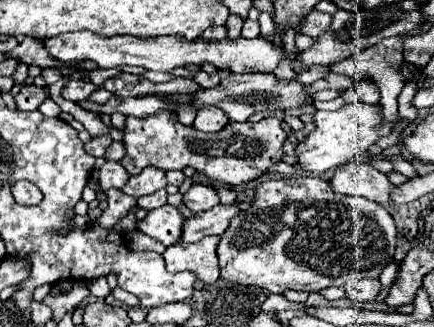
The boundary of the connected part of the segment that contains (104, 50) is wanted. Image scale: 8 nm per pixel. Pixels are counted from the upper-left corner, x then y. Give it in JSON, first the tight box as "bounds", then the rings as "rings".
{"bounds":[45,31,287,73],"rings":[[[77,31],[77,33],[65,33],[57,35],[45,41],[45,47],[51,57],[61,61],[81,61],[89,59],[95,61],[101,69],[109,67],[123,67],[123,65],[139,65],[151,71],[163,71],[171,73],[173,69],[187,67],[187,65],[205,65],[211,63],[219,71],[225,73],[273,73],[283,59],[287,59],[287,51],[281,45],[271,45],[269,39],[255,37],[255,39],[221,39],[221,41],[205,41],[205,39],[193,39],[187,41],[181,35],[163,35],[163,37],[149,37],[139,39],[131,35],[115,35],[115,37],[99,37],[89,31]]]}

